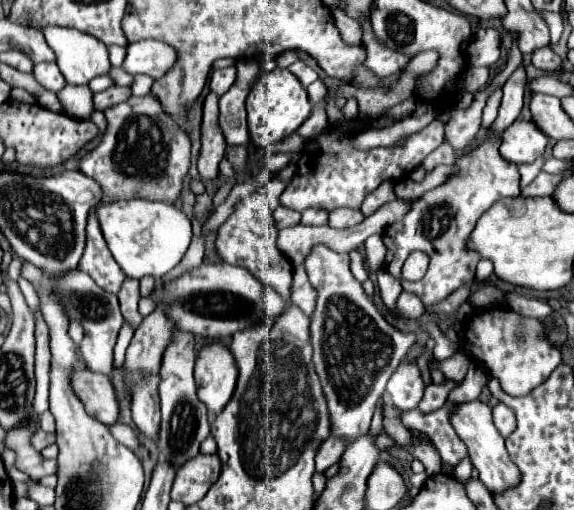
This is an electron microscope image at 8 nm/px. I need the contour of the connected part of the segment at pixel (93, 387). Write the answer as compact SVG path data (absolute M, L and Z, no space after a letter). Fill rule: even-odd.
M76 369L72 375L72 391L80 397L88 415L104 425L114 425L120 419L118 401L110 379L90 369Z

